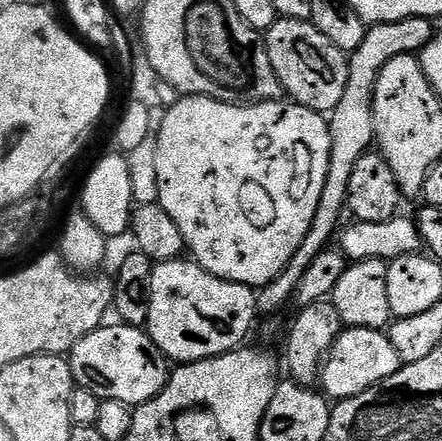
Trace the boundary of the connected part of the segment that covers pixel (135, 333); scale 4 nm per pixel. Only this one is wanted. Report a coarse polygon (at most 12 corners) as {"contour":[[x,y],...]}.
{"contour":[[100,325],[71,348],[78,388],[138,407],[169,361],[140,326]]}

